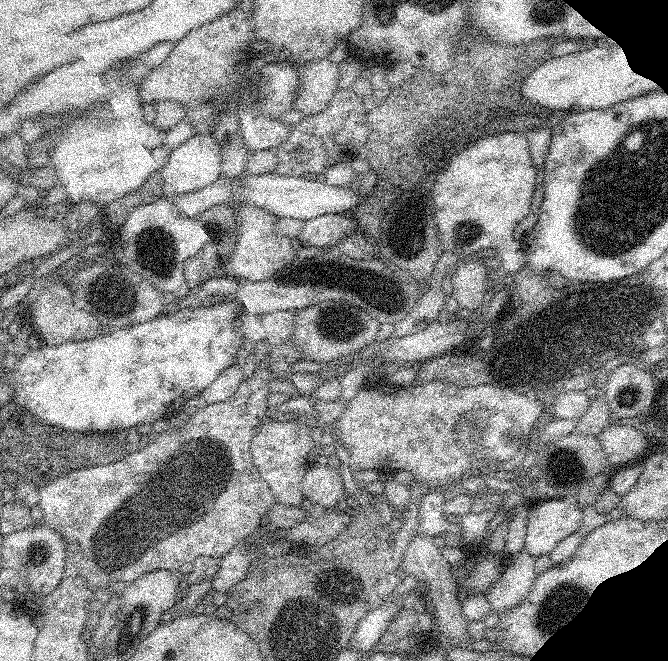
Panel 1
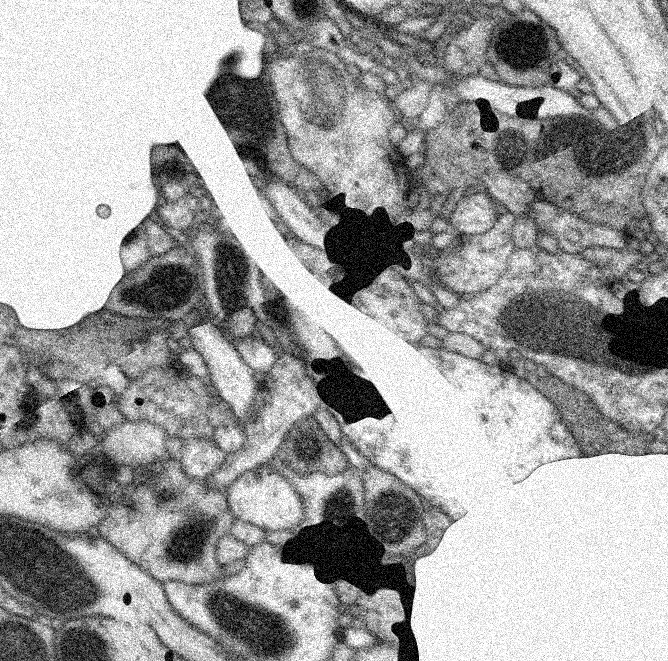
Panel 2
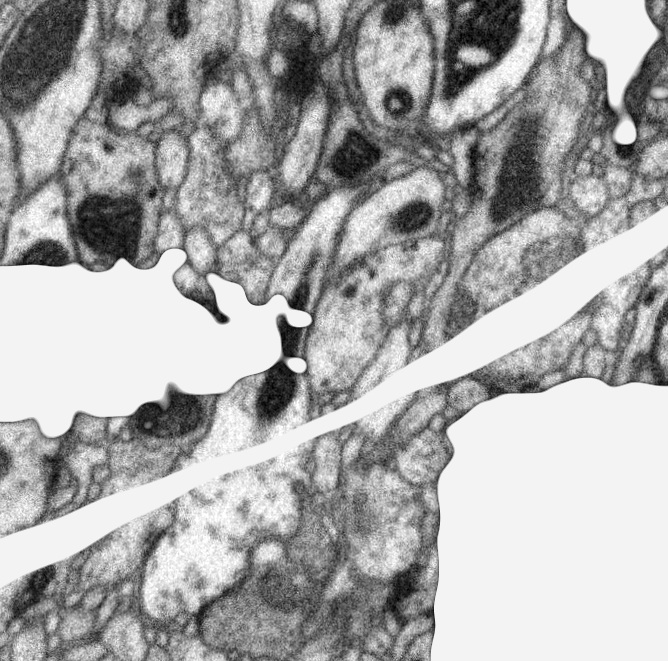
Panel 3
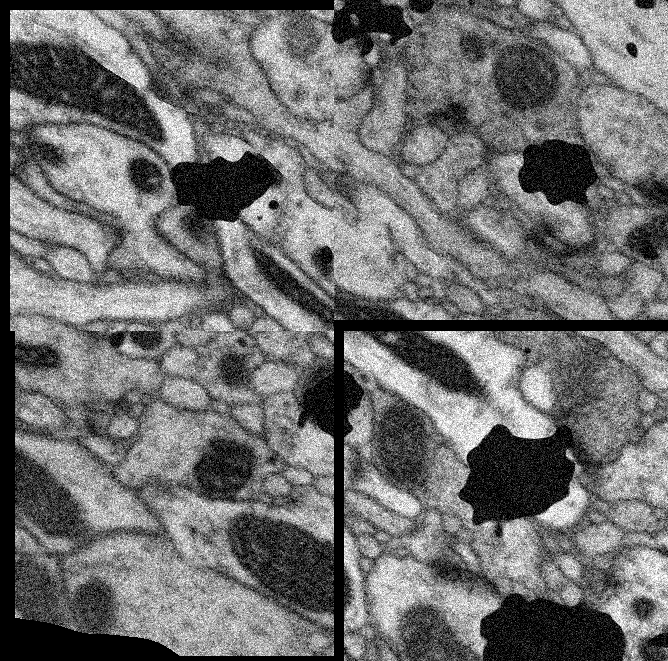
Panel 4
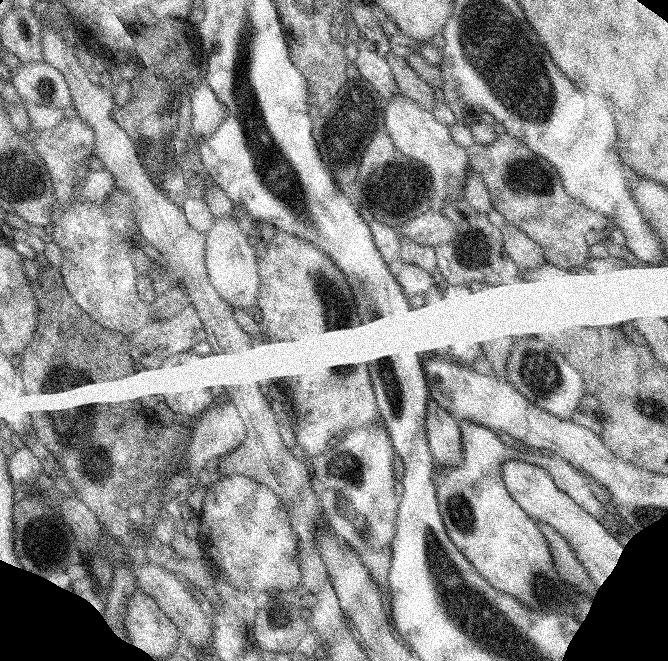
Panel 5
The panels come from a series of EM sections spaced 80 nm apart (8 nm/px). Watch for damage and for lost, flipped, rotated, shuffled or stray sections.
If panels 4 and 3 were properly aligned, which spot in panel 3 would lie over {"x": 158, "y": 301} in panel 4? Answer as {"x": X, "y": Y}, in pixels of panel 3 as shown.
{"x": 272, "y": 130}

